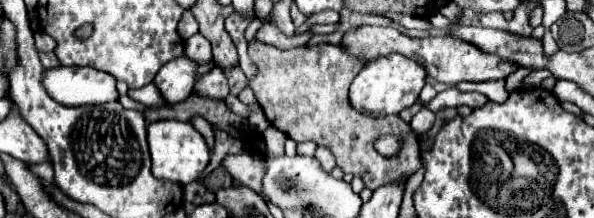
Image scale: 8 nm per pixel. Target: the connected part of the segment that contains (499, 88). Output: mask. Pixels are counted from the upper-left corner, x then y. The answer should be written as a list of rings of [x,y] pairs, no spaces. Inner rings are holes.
[[[506,78],[480,83],[460,82],[456,88],[462,92],[477,91],[486,95],[489,100],[501,103],[509,97],[509,93],[505,90],[505,82]]]

